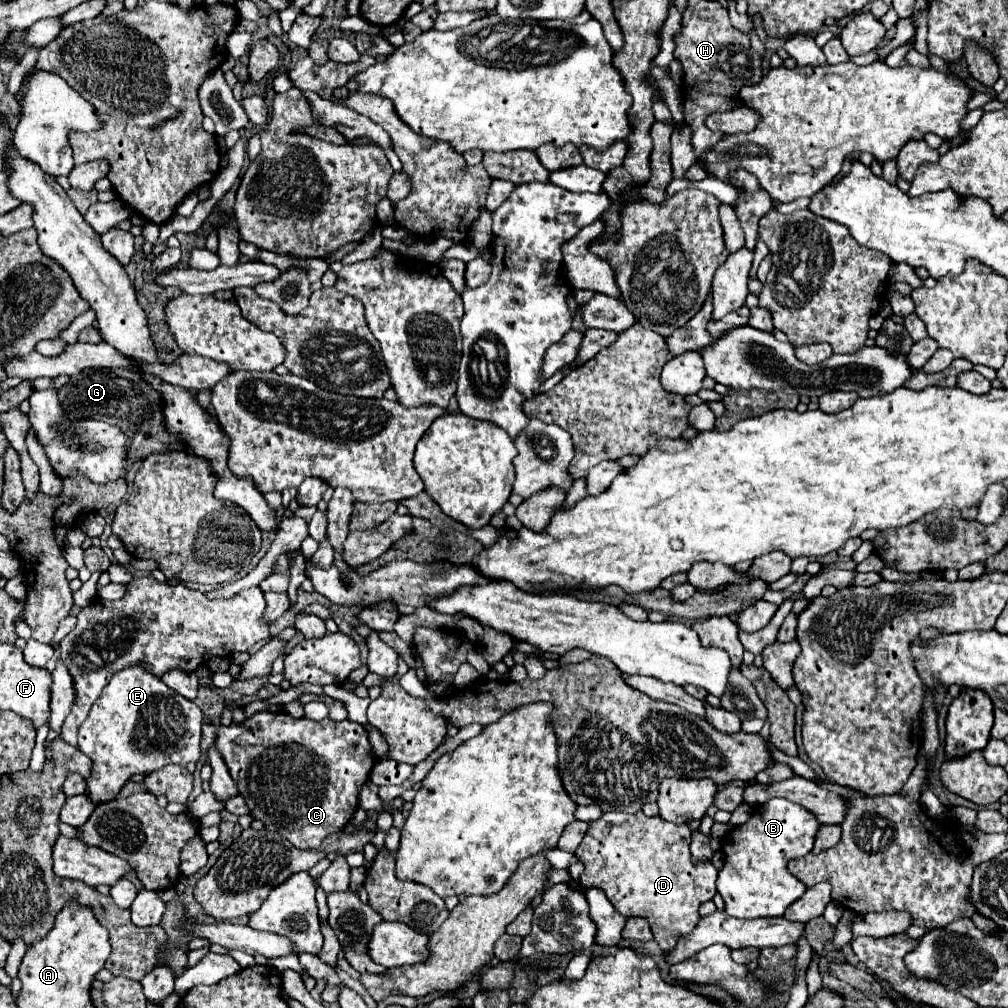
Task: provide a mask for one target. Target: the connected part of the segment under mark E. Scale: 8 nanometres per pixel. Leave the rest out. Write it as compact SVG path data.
M144 668L116 672L78 728L76 748L92 760L92 772L86 778L88 800L94 804L114 800L134 774L150 774L168 764L198 762L200 726L200 708L178 696L160 678L150 676Z

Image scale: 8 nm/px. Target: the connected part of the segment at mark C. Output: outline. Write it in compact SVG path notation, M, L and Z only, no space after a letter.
M258 712L242 724L220 726L216 730L214 744L226 762L240 796L246 800L250 816L264 822L266 830L280 832L286 840L302 850L318 848L326 836L342 830L350 822L354 810L358 808L358 790L362 782L368 780L374 766L372 746L366 730L350 720L334 722L324 718L314 722L308 718L294 720L286 712Z

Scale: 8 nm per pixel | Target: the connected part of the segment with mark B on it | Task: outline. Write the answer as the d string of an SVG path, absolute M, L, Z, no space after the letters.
M774 798L754 808L748 822L736 826L722 838L724 868L718 872L716 888L724 900L724 908L736 918L778 918L796 902L806 886L788 872L792 858L806 856L812 846L820 824L806 808L790 804L790 800Z

